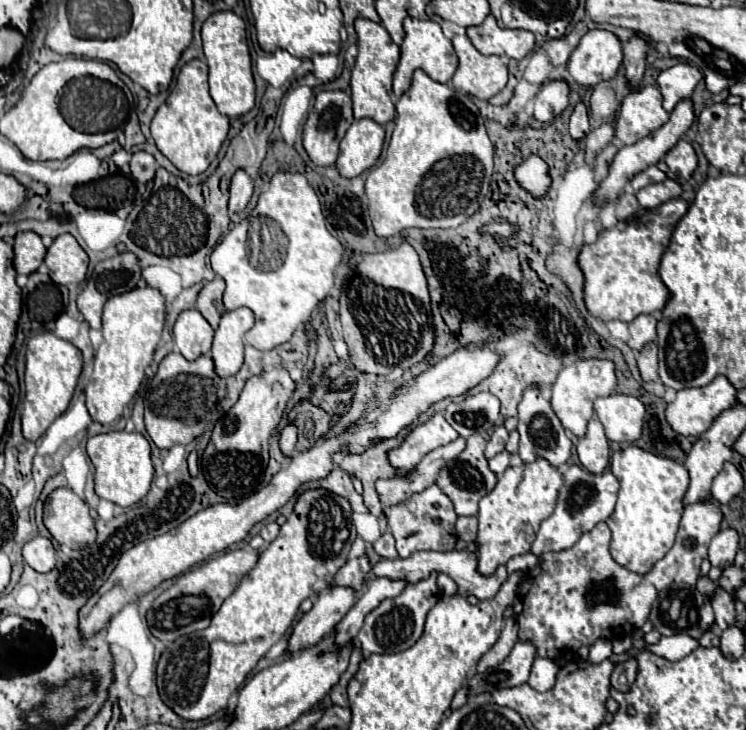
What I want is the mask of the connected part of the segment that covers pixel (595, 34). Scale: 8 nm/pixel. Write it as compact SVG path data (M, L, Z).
M590 30L572 52L568 70L582 86L594 86L600 80L610 80L622 68L622 42L608 30Z

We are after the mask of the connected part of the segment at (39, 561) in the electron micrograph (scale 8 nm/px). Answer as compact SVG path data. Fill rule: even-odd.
M34 536L32 540L28 540L22 548L22 556L24 556L24 562L36 572L50 572L56 564L54 546L48 538L42 538L42 536Z

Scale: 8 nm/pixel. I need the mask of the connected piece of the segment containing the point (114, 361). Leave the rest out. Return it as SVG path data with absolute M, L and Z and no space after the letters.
M144 284L126 294L106 300L102 314L104 340L94 356L92 384L86 386L86 406L90 416L100 424L112 424L120 418L124 406L134 398L144 380L144 368L152 362L152 354L166 322L166 302L160 290Z

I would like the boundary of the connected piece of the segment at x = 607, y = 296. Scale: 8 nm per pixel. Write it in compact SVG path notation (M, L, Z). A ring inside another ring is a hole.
M674 198L662 204L662 212L654 210L652 222L628 222L624 230L602 230L596 242L582 244L578 252L578 266L584 274L584 302L592 316L602 322L632 322L640 314L652 314L654 310L664 308L668 290L658 276L658 262L672 238L672 230L688 208L688 200Z

